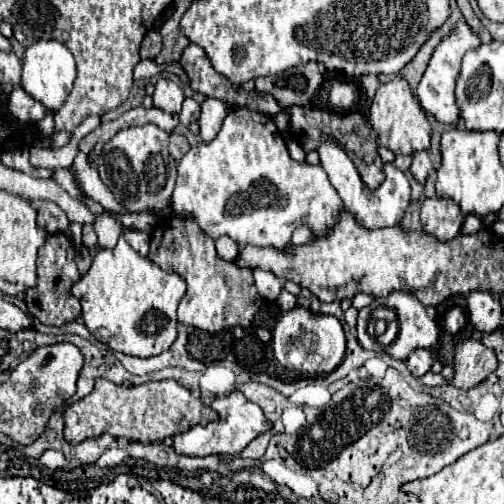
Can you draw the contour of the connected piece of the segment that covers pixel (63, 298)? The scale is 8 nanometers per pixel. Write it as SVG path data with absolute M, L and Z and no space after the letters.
M65 233L49 235L45 245L39 249L37 257L37 285L25 293L25 303L29 313L43 325L67 325L81 315L79 301L71 295L71 287L81 279L75 265L75 247Z

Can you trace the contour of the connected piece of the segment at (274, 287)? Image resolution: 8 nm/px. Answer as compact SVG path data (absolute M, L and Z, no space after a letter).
M253 269L253 277L255 277L255 285L261 297L265 297L267 301L275 301L283 287L283 281L279 277L273 277L273 273L267 273L261 269Z

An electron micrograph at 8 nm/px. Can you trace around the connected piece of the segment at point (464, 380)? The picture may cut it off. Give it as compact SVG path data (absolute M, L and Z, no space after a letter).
M467 339L455 347L453 367L453 385L459 389L471 389L485 381L497 369L497 357L493 349L485 347L481 341Z

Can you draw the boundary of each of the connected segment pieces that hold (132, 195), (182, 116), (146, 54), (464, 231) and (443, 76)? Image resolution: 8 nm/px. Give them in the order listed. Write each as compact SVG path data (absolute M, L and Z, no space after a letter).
M153 123L143 127L121 129L113 139L105 143L97 161L97 169L105 187L125 207L125 211L129 213L149 211L157 217L165 217L169 213L177 169L175 159L167 151L167 143L169 135Z
M195 99L184 100L179 114L180 123L184 125L185 123L191 123L193 119L199 117L199 113L201 113L201 105L199 105Z
M149 31L141 43L141 59L155 59L161 51L161 35L157 31Z
M467 215L461 225L461 235L475 235L479 229L483 229L483 221L477 215Z
M465 19L457 21L453 25L453 31L441 39L441 43L437 45L437 49L431 55L431 61L427 65L427 71L421 79L421 83L417 85L417 97L421 101L421 107L431 113L437 121L441 123L457 123L459 121L459 113L457 113L457 103L453 97L453 89L457 85L457 73L461 71L461 59L469 49L479 49L481 47L481 39L479 35L467 25Z

